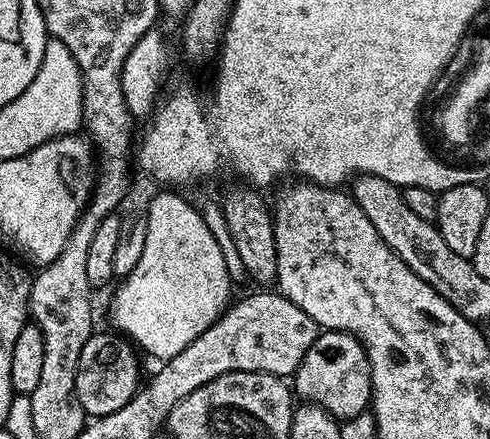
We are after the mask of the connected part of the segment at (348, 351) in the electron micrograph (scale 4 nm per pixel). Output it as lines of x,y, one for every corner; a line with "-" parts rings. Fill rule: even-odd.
322,330
312,348
308,348
300,368
292,376
292,390
299,399
302,397
303,403
324,408
335,420
350,419
366,412
372,396
372,372
362,342
355,334
346,334
342,330

